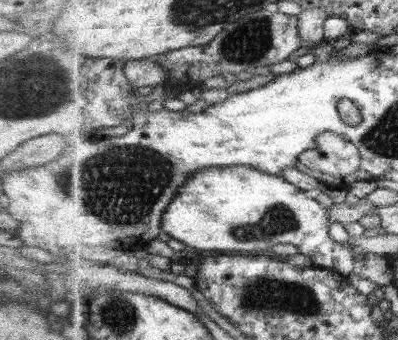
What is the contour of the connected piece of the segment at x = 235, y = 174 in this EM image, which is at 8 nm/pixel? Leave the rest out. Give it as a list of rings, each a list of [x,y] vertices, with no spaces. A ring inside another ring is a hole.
[[[252,166],[209,167],[191,176],[185,186],[177,191],[173,202],[167,205],[163,216],[162,230],[195,250],[215,250],[215,252],[251,252],[270,250],[275,244],[292,244],[300,254],[311,258],[312,266],[334,270],[348,275],[357,270],[355,248],[343,245],[330,234],[331,213],[308,193],[285,178],[267,174]]]

